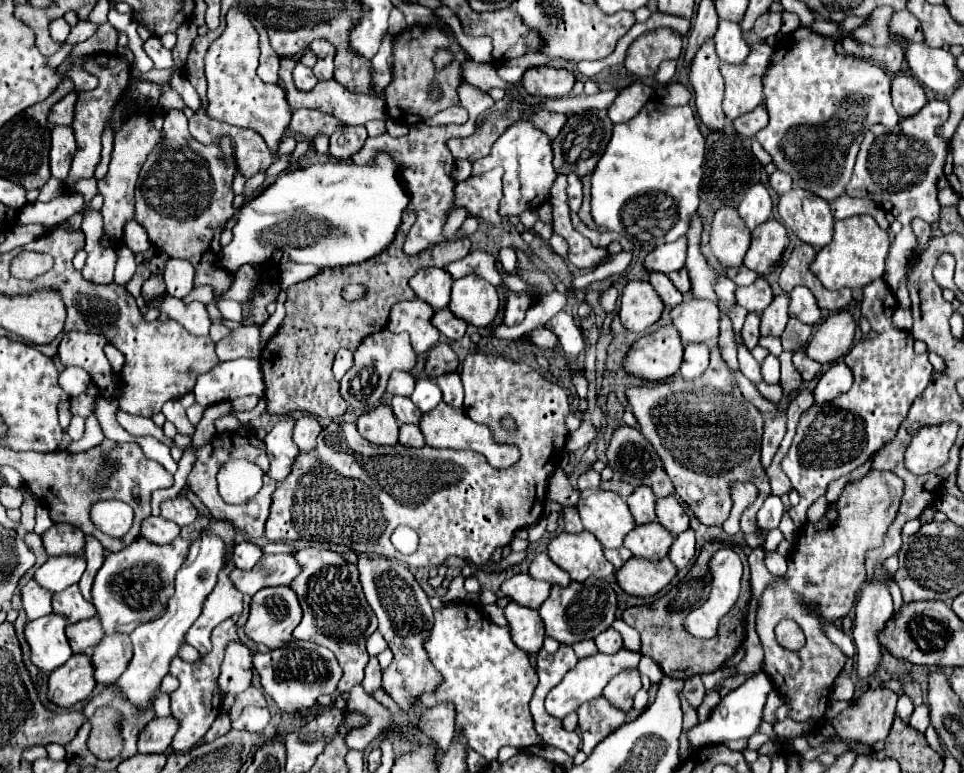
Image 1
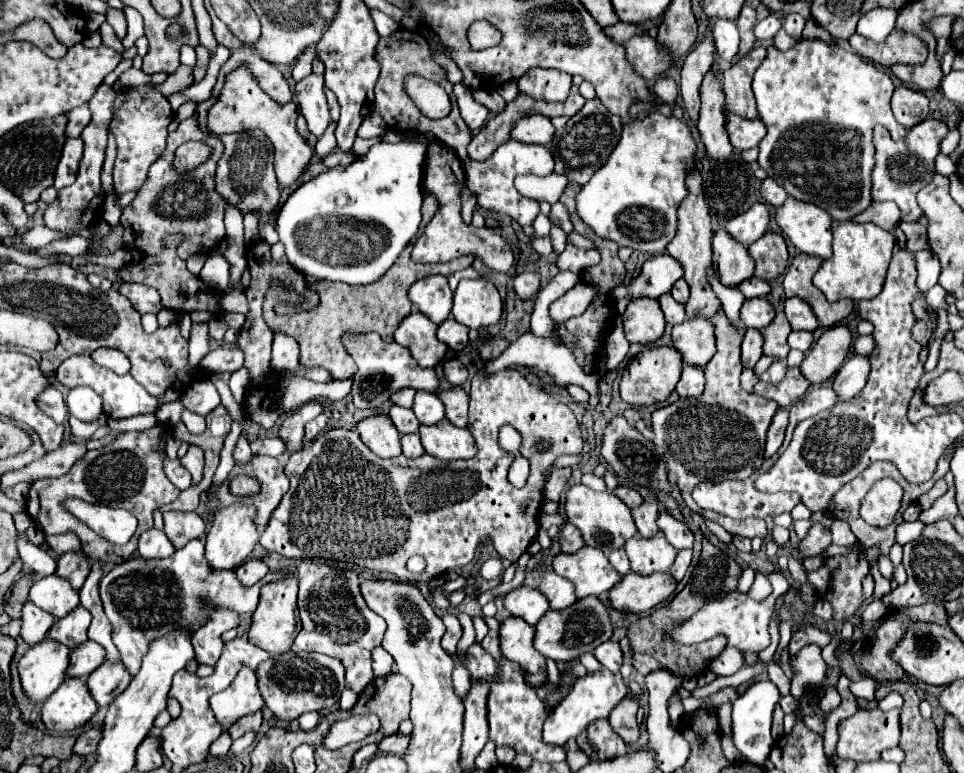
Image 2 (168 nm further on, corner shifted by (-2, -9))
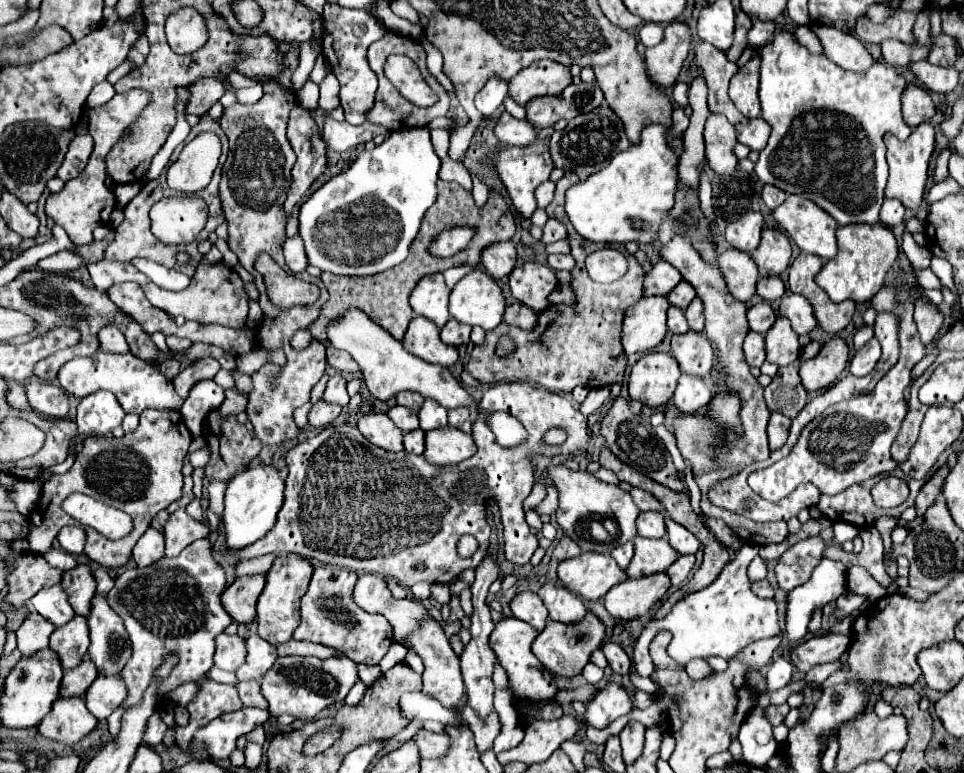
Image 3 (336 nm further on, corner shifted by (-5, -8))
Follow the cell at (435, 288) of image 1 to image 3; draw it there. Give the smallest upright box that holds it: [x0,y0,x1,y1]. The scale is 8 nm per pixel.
[409,273,451,329]

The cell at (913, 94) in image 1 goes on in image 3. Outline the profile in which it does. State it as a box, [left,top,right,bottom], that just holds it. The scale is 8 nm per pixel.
[901,85,935,129]

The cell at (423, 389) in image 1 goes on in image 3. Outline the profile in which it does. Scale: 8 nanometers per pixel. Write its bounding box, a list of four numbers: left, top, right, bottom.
[419,399,447,431]

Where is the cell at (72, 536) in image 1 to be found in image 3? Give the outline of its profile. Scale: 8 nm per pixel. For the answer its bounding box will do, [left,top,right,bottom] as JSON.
[61,563,95,617]

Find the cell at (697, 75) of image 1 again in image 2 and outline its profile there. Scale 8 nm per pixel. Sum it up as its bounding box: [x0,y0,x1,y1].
[700,72,732,160]

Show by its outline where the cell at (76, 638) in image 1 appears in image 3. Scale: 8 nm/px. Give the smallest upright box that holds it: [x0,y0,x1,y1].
[61,655,97,697]

